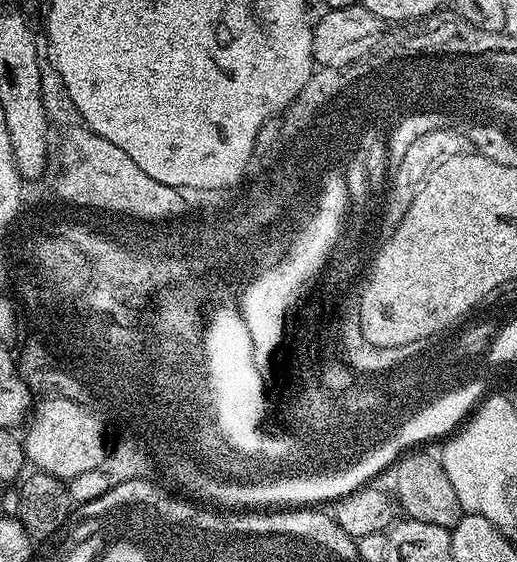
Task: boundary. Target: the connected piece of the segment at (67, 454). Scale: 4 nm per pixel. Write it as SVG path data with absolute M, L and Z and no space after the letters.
M48 397L40 402L35 404L30 419L32 443L23 443L25 456L31 462L33 459L39 470L65 481L78 477L78 473L87 473L89 469L104 467L106 461L101 416L72 400Z

